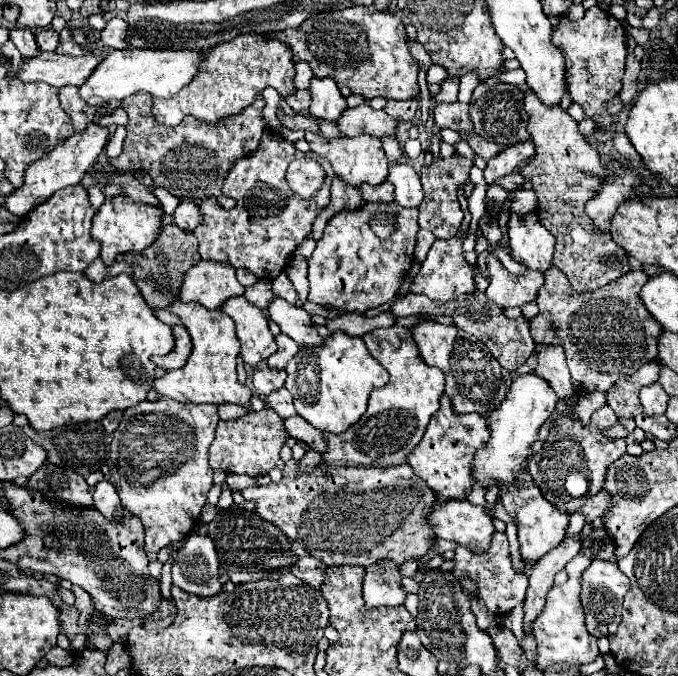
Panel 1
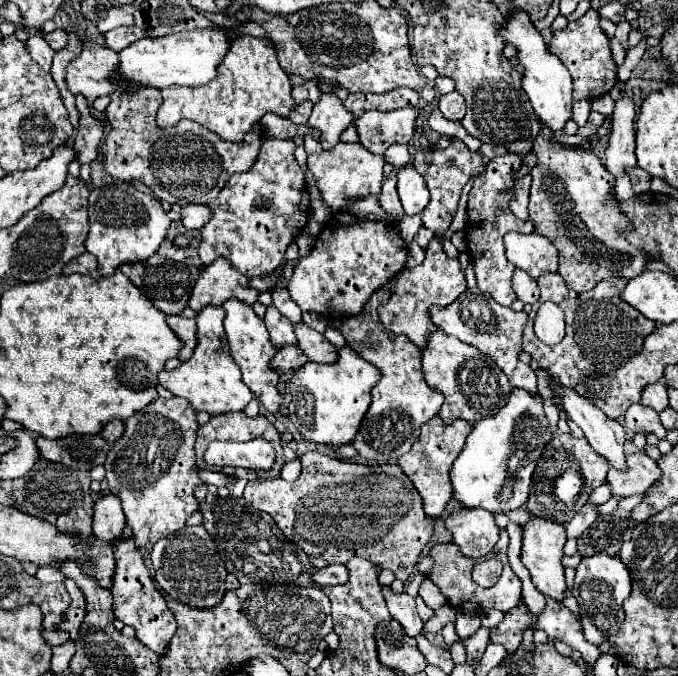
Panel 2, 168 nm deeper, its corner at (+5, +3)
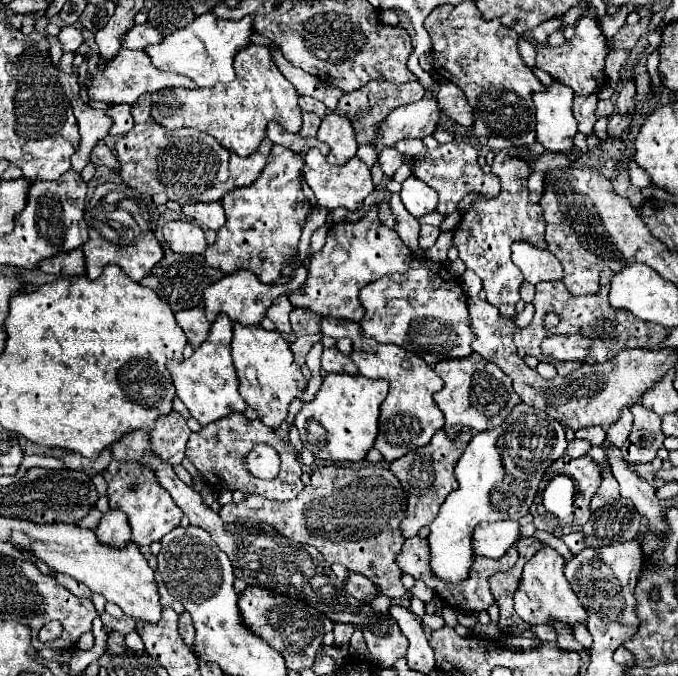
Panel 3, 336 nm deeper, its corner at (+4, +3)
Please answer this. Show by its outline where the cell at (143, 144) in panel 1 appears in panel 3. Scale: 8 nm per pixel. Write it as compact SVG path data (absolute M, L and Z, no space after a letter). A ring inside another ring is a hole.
M148 98L132 104L134 128L126 136L116 140L116 158L120 162L118 174L124 184L138 192L150 196L166 192L168 198L178 204L216 202L222 200L222 194L226 194L226 190L254 182L254 178L258 178L258 174L262 172L262 166L266 166L266 158L272 148L272 142L268 138L262 140L260 148L254 154L242 158L232 150L224 150L218 142L214 142L210 134L196 128L178 128L172 132L162 128L152 120L150 110L152 104Z

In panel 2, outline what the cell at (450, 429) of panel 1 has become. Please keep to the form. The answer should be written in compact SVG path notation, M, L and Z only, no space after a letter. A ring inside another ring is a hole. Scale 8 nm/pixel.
M435 416L421 428L421 436L413 444L413 448L397 460L401 470L413 482L415 490L421 494L423 510L429 518L439 518L445 512L445 506L453 496L449 470L451 470L451 464L455 462L455 458L459 456L459 452L463 450L469 432L471 432L471 424L465 420L455 420L453 424L445 424L439 416Z

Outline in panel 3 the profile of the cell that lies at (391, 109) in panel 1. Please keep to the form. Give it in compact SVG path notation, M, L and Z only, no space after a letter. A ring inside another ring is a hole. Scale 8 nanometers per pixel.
M370 82L354 92L344 94L338 102L336 112L350 118L358 144L370 144L370 138L374 138L374 130L378 128L378 122L382 122L382 118L386 118L386 114L390 114L394 108L398 108L402 104L416 102L422 96L424 96L424 88L418 82L410 82L406 86L390 86L386 82Z

